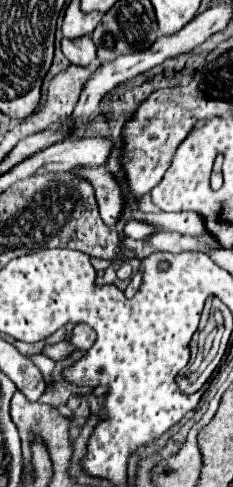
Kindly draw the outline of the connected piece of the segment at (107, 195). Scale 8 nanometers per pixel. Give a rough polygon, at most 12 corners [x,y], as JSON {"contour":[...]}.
{"contour":[[107,168],[77,176],[93,184],[103,222],[115,226],[125,202]]}

